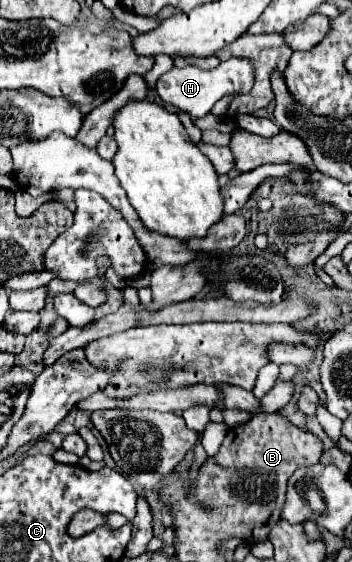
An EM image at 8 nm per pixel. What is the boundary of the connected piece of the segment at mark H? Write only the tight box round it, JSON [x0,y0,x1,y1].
[156,57,254,117]

